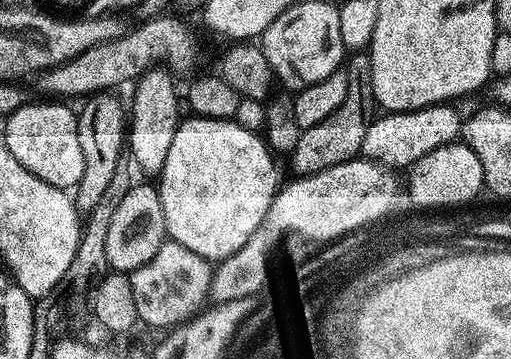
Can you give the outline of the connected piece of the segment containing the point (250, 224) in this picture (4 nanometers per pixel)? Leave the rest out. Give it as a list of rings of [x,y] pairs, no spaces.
[[[196,116],[189,119],[181,119],[180,126],[174,134],[174,142],[170,142],[170,154],[166,154],[166,162],[162,166],[162,170],[158,173],[158,187],[160,189],[160,197],[162,198],[164,227],[167,235],[171,239],[177,240],[182,246],[186,246],[186,250],[194,250],[194,254],[198,254],[209,262],[219,262],[230,254],[237,252],[248,241],[250,234],[254,234],[254,230],[258,230],[258,222],[262,222],[262,218],[266,218],[266,210],[270,210],[270,202],[276,197],[278,191],[278,183],[276,184],[276,164],[272,161],[274,156],[267,143],[257,133],[238,126],[231,119],[208,120],[204,116]]]

